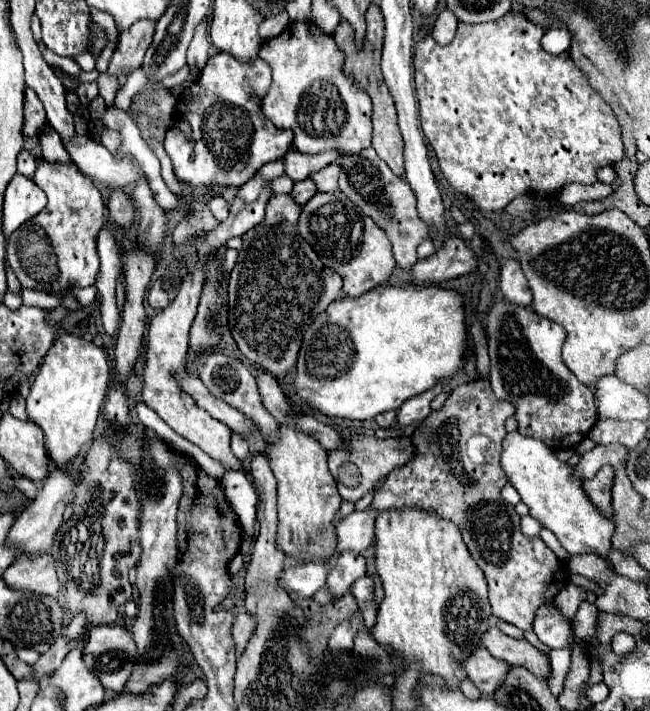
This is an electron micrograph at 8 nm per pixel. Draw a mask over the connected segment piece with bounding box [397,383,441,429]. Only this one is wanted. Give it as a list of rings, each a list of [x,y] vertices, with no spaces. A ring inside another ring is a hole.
[[[437,383],[433,389],[405,401],[397,411],[397,425],[405,429],[405,427],[411,427],[415,423],[421,423],[431,413],[431,407],[429,407],[431,399],[439,393],[441,393],[441,383]]]

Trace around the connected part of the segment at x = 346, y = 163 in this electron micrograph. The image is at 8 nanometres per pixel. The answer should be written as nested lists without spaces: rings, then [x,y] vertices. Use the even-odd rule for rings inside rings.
[[[373,147],[363,149],[355,155],[345,155],[341,159],[341,177],[339,177],[339,189],[357,205],[363,209],[365,215],[369,215],[389,237],[393,245],[393,255],[399,267],[411,267],[417,261],[417,247],[423,239],[429,237],[431,227],[423,225],[423,219],[419,219],[417,213],[417,201],[415,193],[411,193],[411,187],[405,179],[395,175],[385,161],[381,161]]]

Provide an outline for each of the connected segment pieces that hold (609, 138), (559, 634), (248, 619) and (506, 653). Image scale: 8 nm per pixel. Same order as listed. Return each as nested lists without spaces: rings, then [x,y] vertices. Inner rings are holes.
[[[511,9],[511,13],[505,13],[499,21],[489,21],[489,23],[459,23],[457,33],[453,41],[445,47],[441,47],[433,37],[423,37],[419,43],[415,43],[413,49],[413,67],[415,67],[415,91],[419,99],[419,121],[423,127],[423,133],[429,141],[429,145],[435,149],[437,159],[439,159],[439,169],[443,177],[449,181],[453,189],[459,193],[469,195],[481,209],[487,211],[503,211],[515,197],[525,195],[525,193],[539,193],[539,195],[557,195],[565,185],[569,183],[581,183],[581,185],[593,185],[597,183],[597,171],[607,165],[615,165],[623,159],[623,141],[621,141],[621,129],[617,123],[617,117],[609,103],[591,89],[587,75],[575,67],[571,61],[569,53],[561,55],[549,55],[541,47],[541,37],[543,37],[543,27],[529,21],[521,11]]]
[[[545,603],[537,609],[533,631],[549,649],[565,649],[575,641],[573,623],[553,603]]]
[[[245,611],[239,613],[239,615],[235,617],[233,629],[231,629],[231,635],[233,635],[233,639],[235,639],[235,645],[245,647],[253,631],[255,631],[255,617],[251,617],[251,615],[245,613]]]
[[[491,627],[483,635],[481,643],[483,643],[483,647],[487,647],[487,651],[493,657],[503,659],[509,665],[525,667],[531,673],[537,673],[537,677],[549,677],[551,675],[549,657],[525,639],[513,639],[509,635],[505,635],[503,631],[499,631],[497,627]]]

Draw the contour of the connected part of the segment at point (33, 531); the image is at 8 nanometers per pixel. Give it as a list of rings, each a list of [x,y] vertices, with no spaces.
[[[53,469],[49,471],[49,477],[43,481],[43,487],[37,493],[37,499],[25,507],[25,511],[17,517],[17,521],[11,527],[9,543],[15,545],[23,553],[43,553],[49,551],[53,545],[53,539],[63,523],[63,511],[73,501],[73,489],[75,489],[75,475],[69,469]]]

